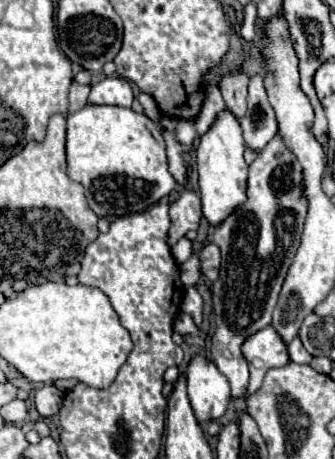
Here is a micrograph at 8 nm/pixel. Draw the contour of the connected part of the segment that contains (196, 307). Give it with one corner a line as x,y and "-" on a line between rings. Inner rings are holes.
194,287
186,291
184,303
182,303
182,311
188,313
188,315
194,319
196,327
202,325
202,297
198,295
198,291
196,291

